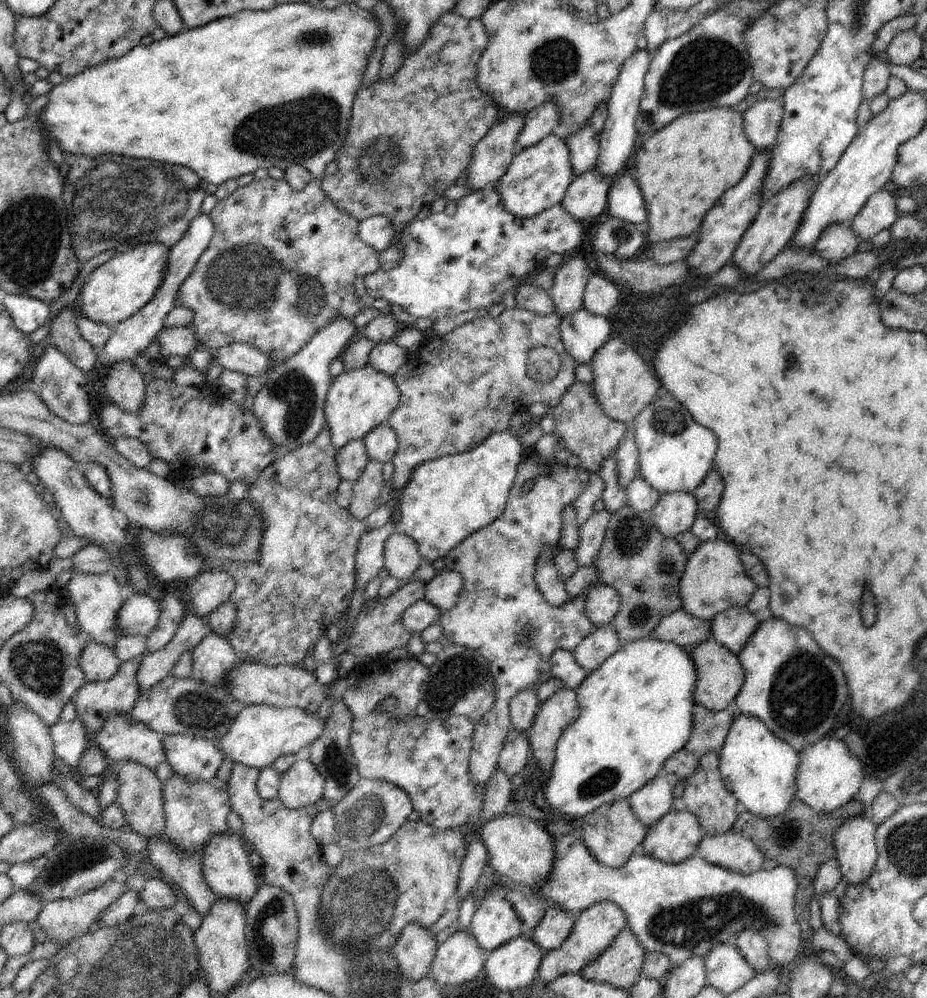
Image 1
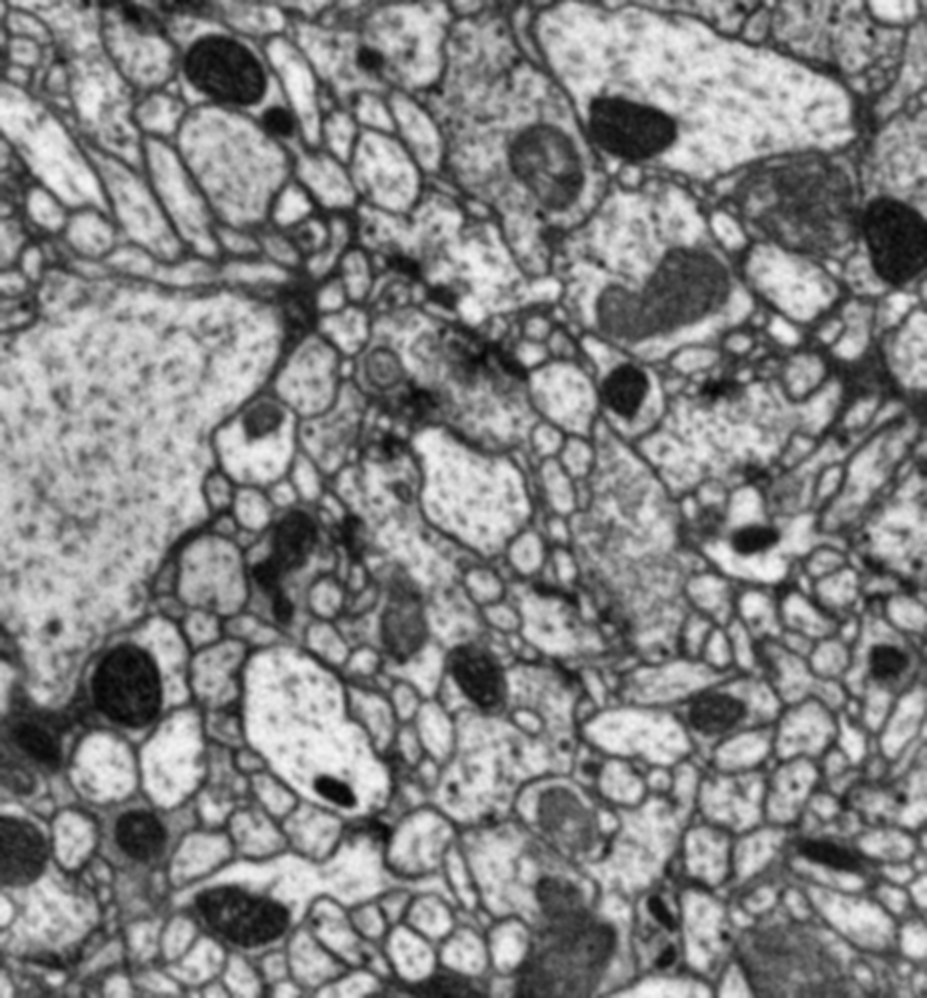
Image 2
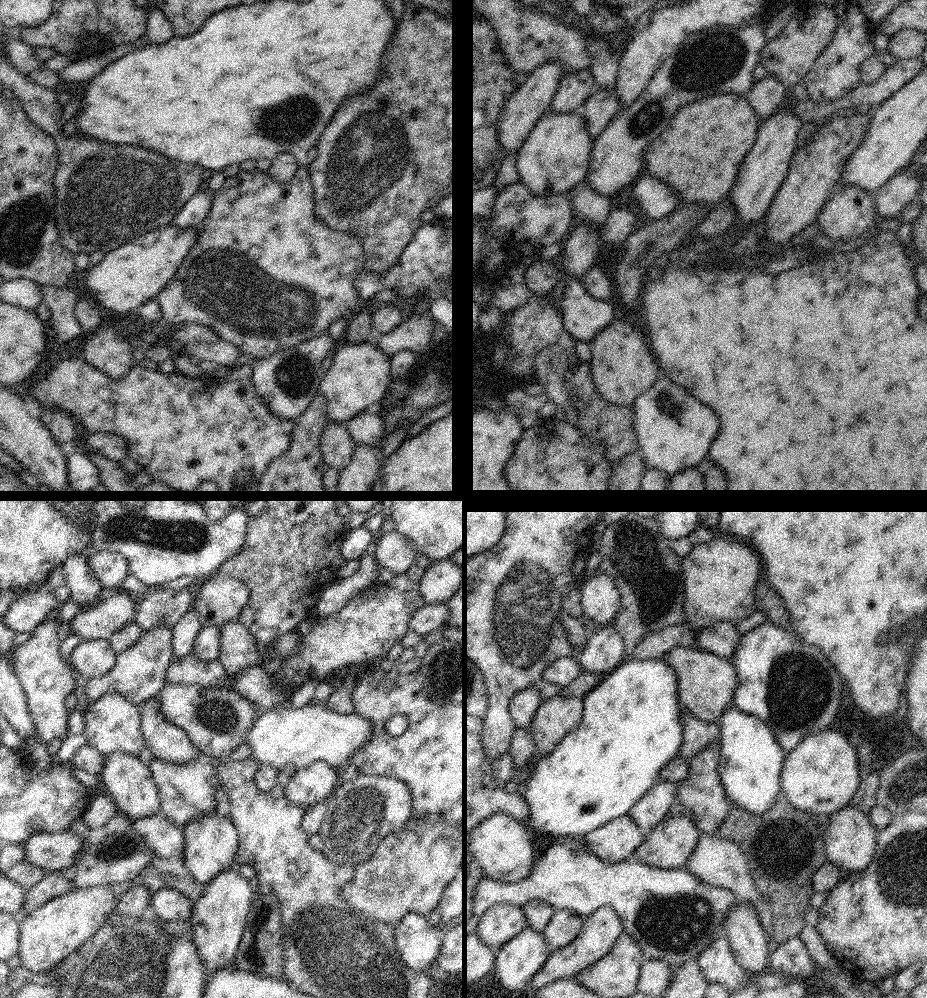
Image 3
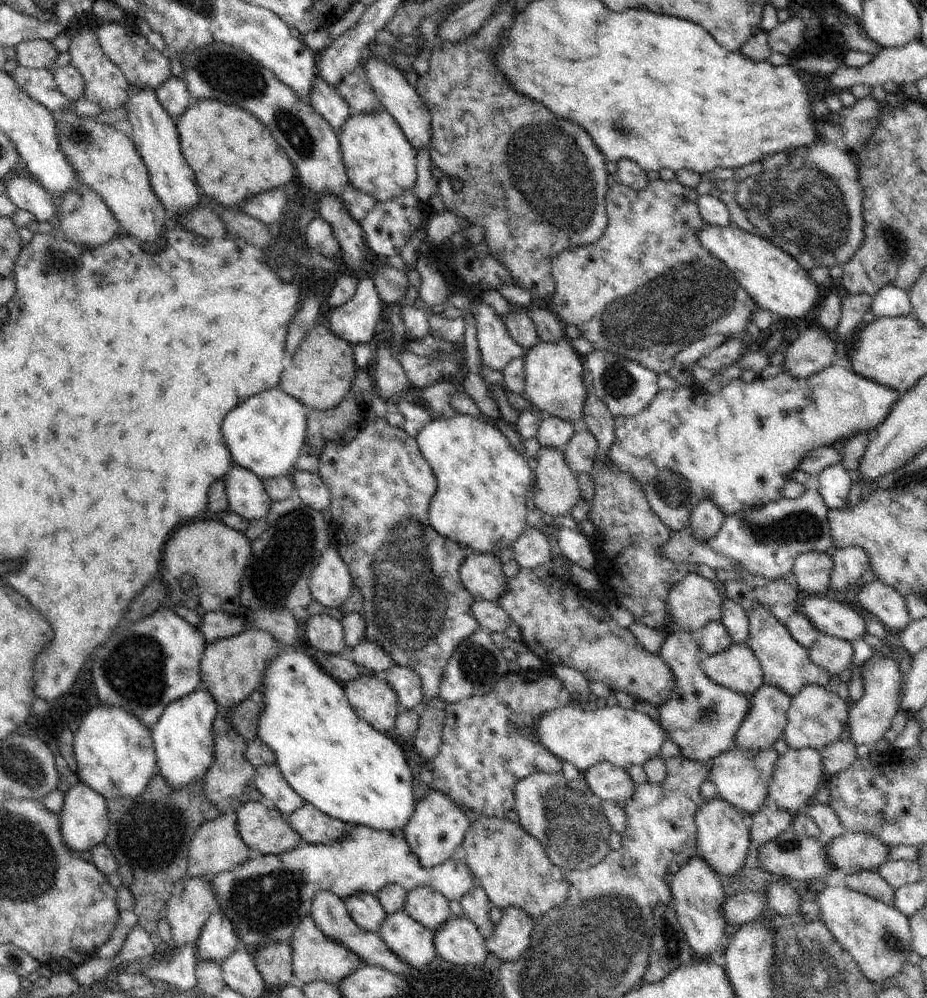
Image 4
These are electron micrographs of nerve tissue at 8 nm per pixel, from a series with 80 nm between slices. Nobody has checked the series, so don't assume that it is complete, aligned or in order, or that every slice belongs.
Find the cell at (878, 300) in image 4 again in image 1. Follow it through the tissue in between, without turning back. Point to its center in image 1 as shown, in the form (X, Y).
(27, 314)

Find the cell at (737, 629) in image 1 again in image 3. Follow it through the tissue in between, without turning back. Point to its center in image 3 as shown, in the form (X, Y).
(719, 639)

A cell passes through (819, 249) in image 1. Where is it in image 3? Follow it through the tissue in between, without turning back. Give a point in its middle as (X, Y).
(849, 213)

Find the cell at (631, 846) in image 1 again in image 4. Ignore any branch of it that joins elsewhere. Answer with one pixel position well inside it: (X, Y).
(316, 828)

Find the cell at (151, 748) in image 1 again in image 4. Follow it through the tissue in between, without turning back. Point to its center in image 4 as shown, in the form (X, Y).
(817, 717)

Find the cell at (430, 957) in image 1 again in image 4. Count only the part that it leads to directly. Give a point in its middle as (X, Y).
(512, 937)

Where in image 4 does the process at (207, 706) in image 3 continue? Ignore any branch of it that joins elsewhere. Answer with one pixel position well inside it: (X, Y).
(702, 719)

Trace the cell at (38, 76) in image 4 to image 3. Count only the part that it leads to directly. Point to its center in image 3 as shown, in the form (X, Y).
(902, 71)

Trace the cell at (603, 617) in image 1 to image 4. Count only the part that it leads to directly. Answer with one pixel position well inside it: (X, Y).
(332, 582)

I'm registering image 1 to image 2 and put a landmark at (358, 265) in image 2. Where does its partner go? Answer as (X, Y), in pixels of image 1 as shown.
(568, 265)

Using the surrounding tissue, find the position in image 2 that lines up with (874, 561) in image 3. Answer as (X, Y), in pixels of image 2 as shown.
(55, 549)

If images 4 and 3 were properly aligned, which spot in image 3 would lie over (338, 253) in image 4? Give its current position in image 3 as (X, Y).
(597, 243)

